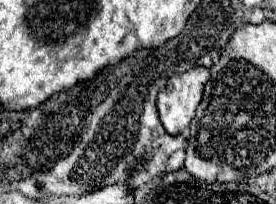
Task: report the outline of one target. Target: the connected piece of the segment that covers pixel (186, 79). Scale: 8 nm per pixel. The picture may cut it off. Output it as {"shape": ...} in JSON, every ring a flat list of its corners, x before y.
{"shape":[[195,67,167,81,165,89,159,91,157,111,167,133,179,135,195,117,195,109,201,103,203,87,209,81,207,67]]}

